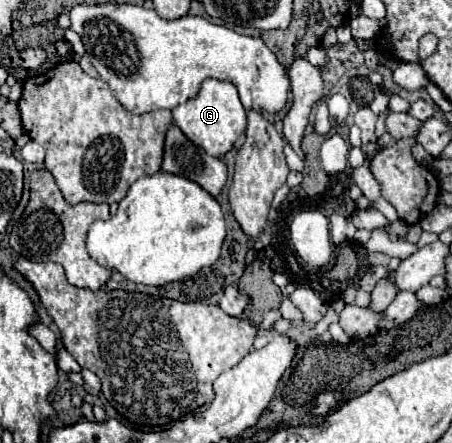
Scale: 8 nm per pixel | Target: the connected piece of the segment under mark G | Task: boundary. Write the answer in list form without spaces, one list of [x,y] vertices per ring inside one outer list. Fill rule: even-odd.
[[[208,78],[202,82],[200,92],[188,102],[176,106],[172,110],[174,124],[200,148],[204,148],[210,156],[224,156],[238,136],[246,130],[246,110],[238,98],[236,86],[230,82]]]

